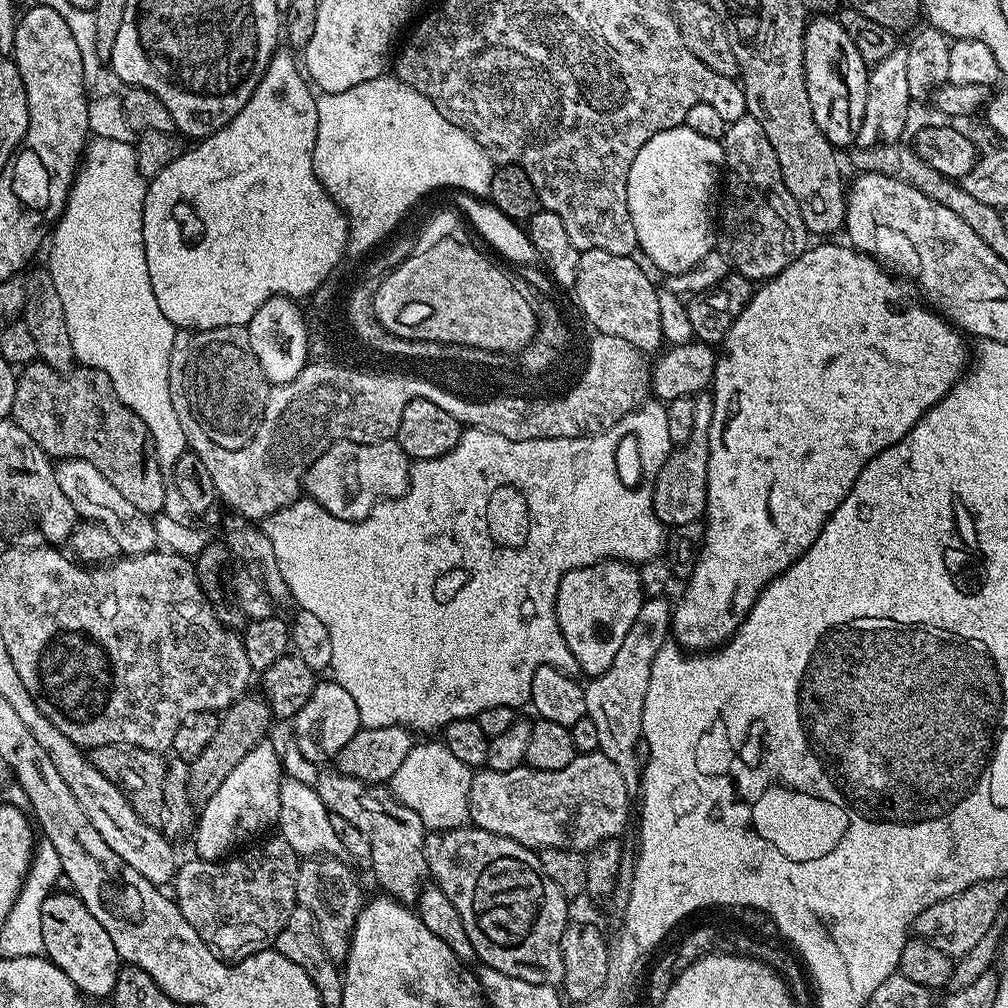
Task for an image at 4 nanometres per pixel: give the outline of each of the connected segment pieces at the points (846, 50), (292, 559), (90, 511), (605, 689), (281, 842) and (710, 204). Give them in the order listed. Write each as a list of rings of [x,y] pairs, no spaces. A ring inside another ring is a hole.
[[[820,14],[816,21],[804,30],[804,73],[806,90],[810,94],[810,110],[818,130],[837,150],[847,149],[856,144],[858,130],[862,130],[862,114],[866,114],[866,86],[869,65],[864,63],[854,38],[846,34],[839,19]],[[848,144],[848,145],[847,145]]]
[[[469,428],[461,431],[460,441],[454,446],[454,450],[450,450],[438,458],[415,461],[415,463],[411,465],[408,492],[400,499],[381,499],[374,505],[372,512],[364,520],[344,521],[342,518],[335,517],[334,514],[328,513],[316,500],[301,498],[290,506],[278,510],[273,516],[267,517],[267,519],[263,521],[262,527],[264,533],[266,534],[266,538],[270,538],[270,542],[274,546],[278,570],[282,570],[282,578],[286,578],[286,586],[288,587],[291,599],[293,601],[296,599],[297,602],[300,603],[299,607],[303,609],[303,611],[315,614],[316,617],[326,625],[326,631],[330,634],[330,643],[332,644],[334,653],[332,667],[330,669],[331,675],[336,675],[333,676],[335,683],[341,684],[346,690],[346,694],[350,694],[350,698],[354,698],[354,706],[358,706],[358,714],[360,715],[360,722],[363,727],[381,728],[382,726],[402,726],[403,728],[411,730],[413,733],[419,734],[419,732],[428,732],[431,728],[443,730],[447,724],[455,720],[473,719],[482,710],[490,710],[490,706],[510,706],[511,708],[520,710],[523,709],[523,704],[527,705],[532,699],[534,670],[538,670],[545,664],[546,666],[554,666],[558,670],[569,674],[577,671],[576,659],[574,658],[574,654],[570,654],[570,646],[566,646],[566,638],[562,638],[560,627],[558,626],[558,618],[556,617],[556,595],[558,594],[558,586],[562,582],[564,575],[575,568],[596,564],[599,560],[626,560],[629,564],[639,566],[643,564],[645,560],[657,559],[666,548],[666,528],[654,514],[651,491],[649,491],[647,487],[627,488],[627,486],[624,485],[623,478],[620,477],[620,468],[616,465],[616,452],[621,451],[622,445],[616,441],[616,438],[618,438],[618,432],[614,431],[613,428],[608,428],[605,432],[599,432],[597,436],[538,438],[537,440],[518,442],[510,438],[502,438],[502,434],[487,432],[484,428]]]
[[[62,460],[55,465],[59,488],[70,498],[70,503],[80,518],[85,521],[101,524],[110,530],[110,534],[120,547],[124,556],[141,556],[153,551],[156,544],[156,520],[148,516],[138,506],[126,502],[114,486],[98,470],[98,466],[90,466],[85,460]]]
[[[664,596],[645,599],[610,670],[591,677],[584,690],[587,716],[598,730],[598,750],[618,766],[618,774],[622,774],[622,782],[626,782],[630,794],[639,793],[642,779],[642,756],[636,753],[636,747],[642,744],[642,706],[646,702],[646,685],[650,683],[650,666],[654,666],[654,654],[669,643],[672,631],[673,605],[666,601]]]
[[[283,838],[268,840],[261,848],[248,852],[245,856],[233,855],[219,862],[191,858],[176,869],[174,881],[174,899],[180,908],[180,916],[186,918],[194,930],[206,942],[209,948],[225,962],[245,960],[259,952],[267,952],[273,947],[282,934],[282,926],[286,926],[286,918],[296,909],[296,875],[300,869],[300,860],[295,850]]]
[[[686,126],[662,130],[638,150],[630,166],[626,182],[628,219],[634,222],[634,234],[643,259],[653,264],[665,277],[682,274],[698,266],[706,254],[714,251],[718,244],[718,196],[716,183],[721,183],[724,168],[724,146],[714,138],[702,138]]]

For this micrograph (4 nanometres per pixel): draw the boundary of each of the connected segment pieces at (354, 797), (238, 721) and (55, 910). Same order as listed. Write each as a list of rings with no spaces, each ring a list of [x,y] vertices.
[[[335,770],[322,773],[314,780],[314,787],[333,816],[346,818],[346,822],[358,826],[358,830],[368,836],[372,855],[370,871],[384,887],[381,889],[400,904],[415,905],[430,876],[424,853],[426,829],[422,818],[418,818],[410,806],[395,799],[387,787],[367,784]]]
[[[252,695],[241,696],[226,709],[220,716],[218,731],[214,734],[214,738],[210,738],[206,750],[189,763],[193,797],[201,801],[208,800],[214,794],[214,790],[218,790],[218,786],[226,782],[228,775],[234,771],[234,766],[238,766],[238,762],[242,762],[242,758],[246,758],[246,754],[250,754],[254,746],[261,744],[267,737],[264,735],[271,730],[272,724],[274,725],[272,707],[268,705],[268,701],[263,695]]]
[[[53,891],[46,902],[42,902],[43,955],[54,961],[58,970],[62,970],[85,997],[111,997],[118,982],[122,958],[116,953],[114,942],[110,942],[110,934],[102,922],[86,910],[83,900],[71,891],[60,891]]]

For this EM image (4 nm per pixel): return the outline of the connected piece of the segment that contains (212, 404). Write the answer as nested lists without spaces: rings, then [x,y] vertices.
[[[222,326],[205,332],[197,331],[184,373],[183,386],[189,399],[189,407],[194,410],[194,418],[198,418],[198,426],[206,430],[206,438],[210,438],[210,442],[218,442],[218,446],[226,450],[238,450],[252,441],[252,435],[255,434],[266,410],[270,385],[264,377],[262,366],[258,366],[258,358],[254,358],[247,327]]]

